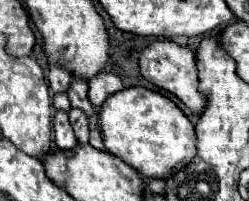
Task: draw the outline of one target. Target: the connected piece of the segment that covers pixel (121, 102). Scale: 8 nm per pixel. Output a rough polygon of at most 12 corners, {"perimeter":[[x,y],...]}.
{"perimeter":[[134,86],[98,112],[104,150],[166,180],[196,154],[192,122]]}

